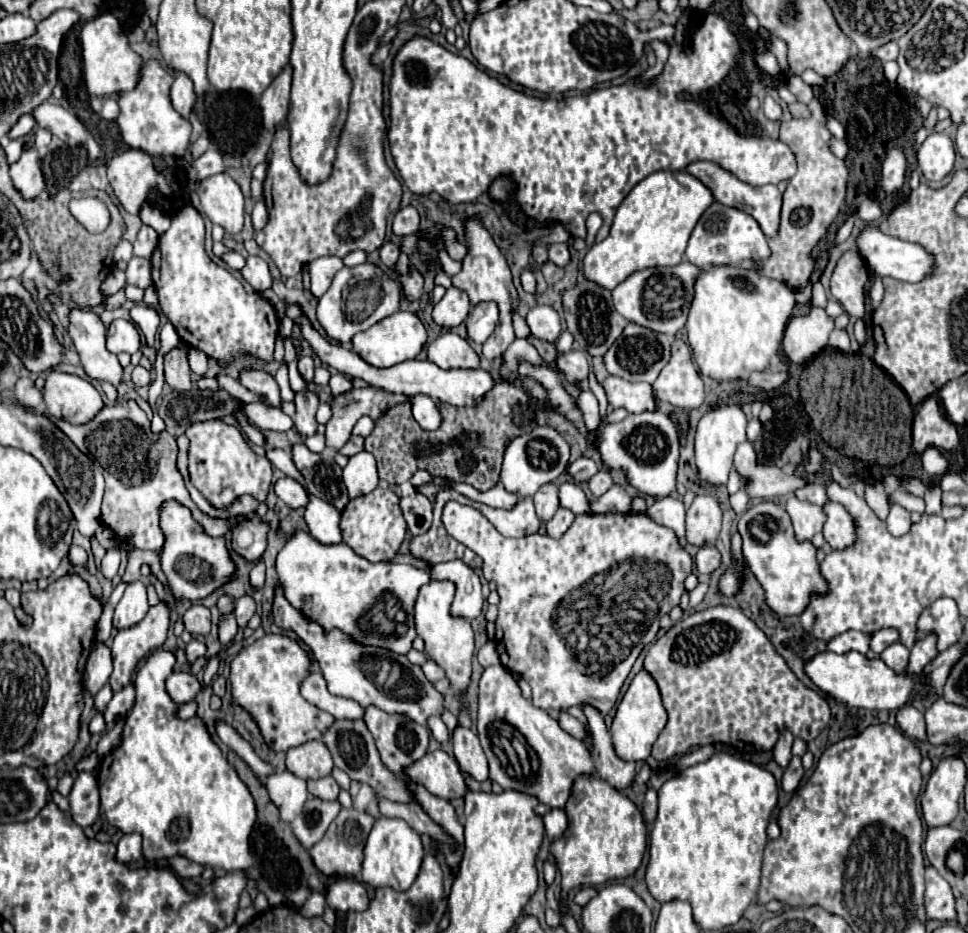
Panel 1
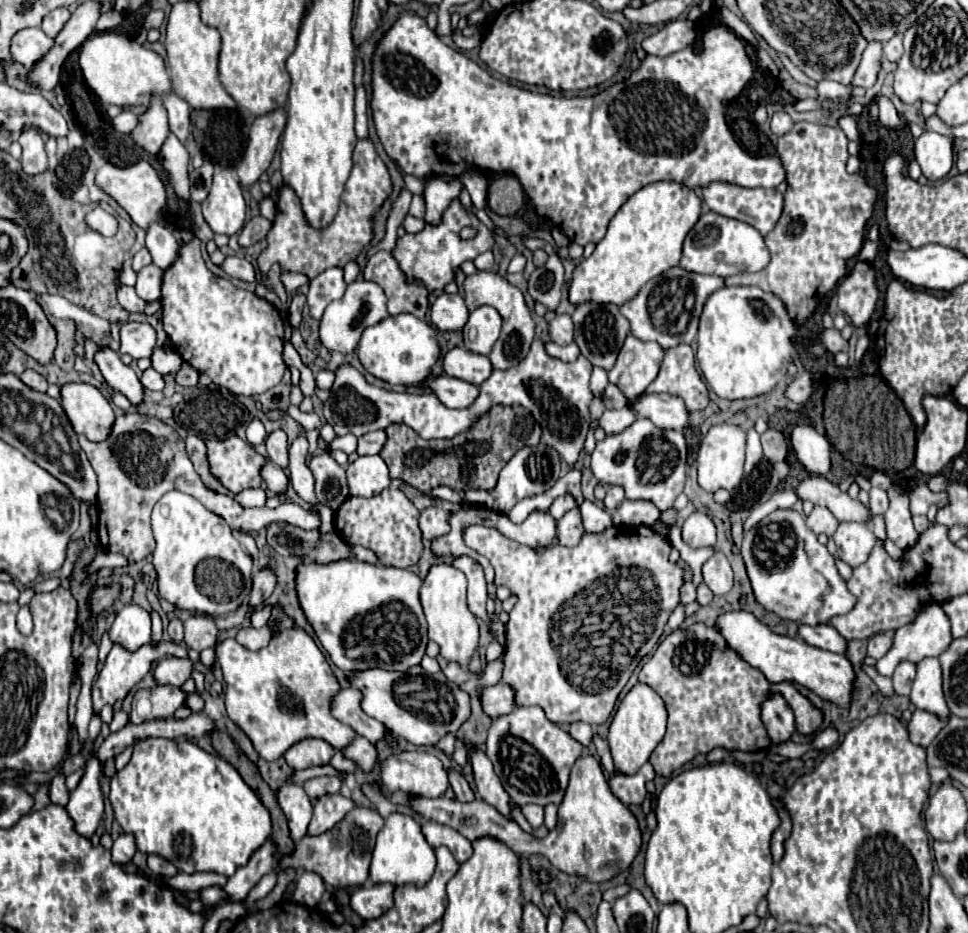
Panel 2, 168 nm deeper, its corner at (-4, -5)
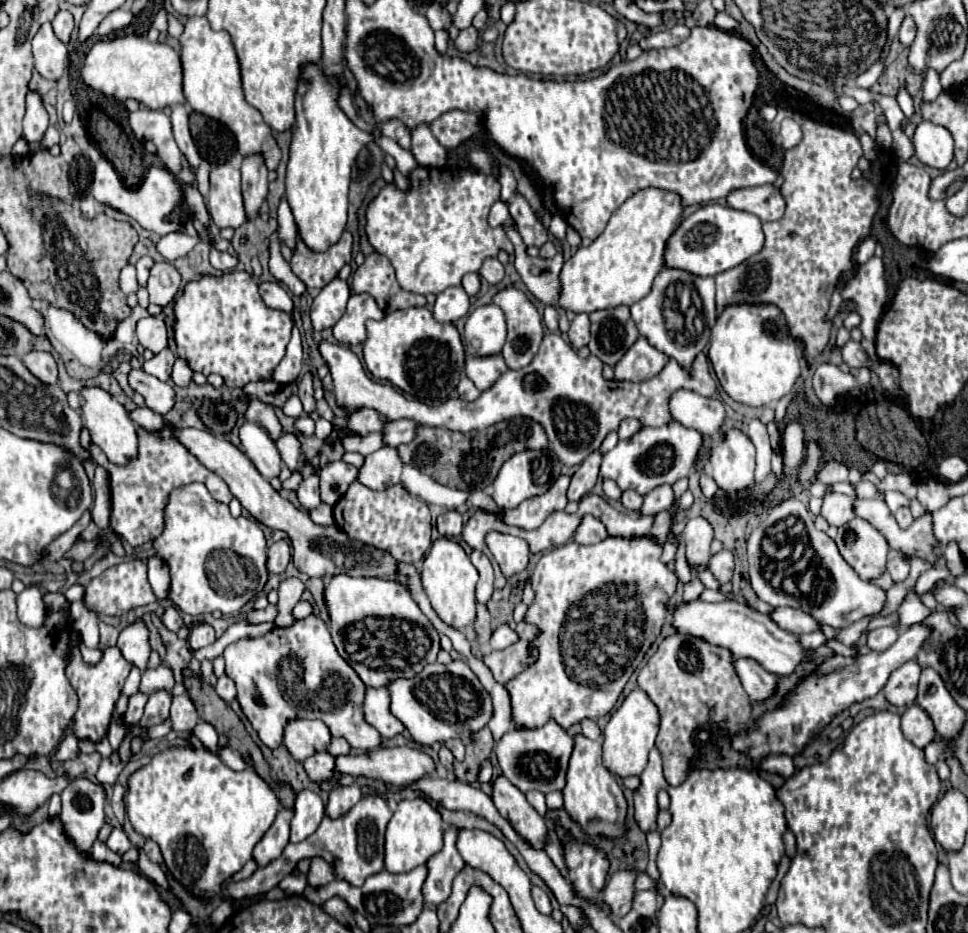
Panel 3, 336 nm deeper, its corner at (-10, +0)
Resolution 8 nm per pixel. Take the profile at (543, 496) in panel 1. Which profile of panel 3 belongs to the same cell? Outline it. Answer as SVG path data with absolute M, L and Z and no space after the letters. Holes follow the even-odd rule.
M592 452L574 472L572 480L570 480L570 490L568 490L568 500L580 500L582 496L586 496L596 480L598 480L598 472L600 472L600 464L602 464L602 454L600 452Z

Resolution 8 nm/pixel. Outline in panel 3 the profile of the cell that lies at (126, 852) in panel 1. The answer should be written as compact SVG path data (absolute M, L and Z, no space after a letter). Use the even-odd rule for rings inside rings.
M114 828L112 834L110 834L110 838L106 840L106 846L108 846L112 852L116 852L116 854L124 854L124 852L132 846L132 842L128 840L128 836L124 834L122 828Z

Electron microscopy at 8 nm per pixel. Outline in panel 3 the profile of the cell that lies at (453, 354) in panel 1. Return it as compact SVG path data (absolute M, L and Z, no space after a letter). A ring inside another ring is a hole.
M488 356L488 358L468 358L466 362L466 376L476 384L480 392L492 388L492 384L508 370L502 356Z

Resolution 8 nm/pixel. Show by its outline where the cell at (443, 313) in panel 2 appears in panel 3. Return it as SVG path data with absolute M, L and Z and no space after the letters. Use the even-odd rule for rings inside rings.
M452 286L436 296L432 314L438 322L456 322L458 318L468 314L468 308L470 308L470 300L464 288Z

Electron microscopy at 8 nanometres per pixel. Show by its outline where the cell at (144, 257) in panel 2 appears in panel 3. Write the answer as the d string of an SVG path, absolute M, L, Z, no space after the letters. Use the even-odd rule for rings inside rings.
M144 256L144 258L140 258L140 260L136 262L136 270L138 270L138 284L140 284L142 288L146 288L148 272L150 272L152 264L154 264L154 260L152 260L150 256Z

